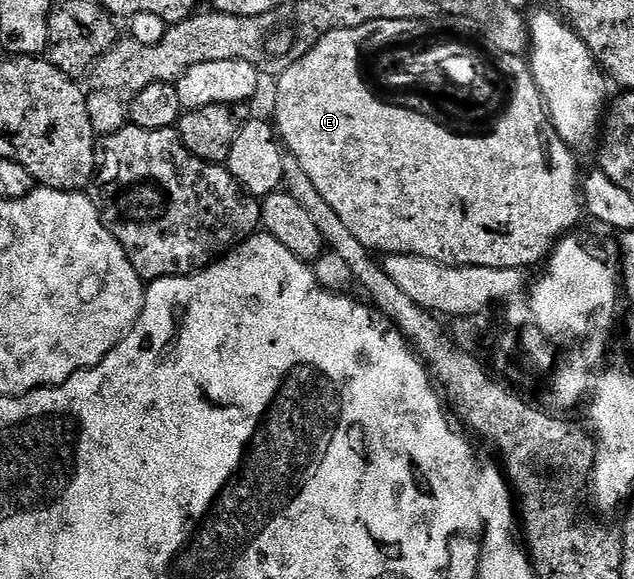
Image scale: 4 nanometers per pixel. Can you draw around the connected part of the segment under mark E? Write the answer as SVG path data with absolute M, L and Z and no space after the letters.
M370 21L361 27L334 29L322 36L314 45L314 49L306 53L306 57L294 61L294 65L279 72L274 123L283 146L290 152L291 158L296 159L298 165L302 165L302 169L306 169L306 177L310 177L310 181L314 181L314 185L318 188L318 193L326 197L326 205L330 205L330 209L334 209L334 213L342 217L350 233L354 233L354 237L358 237L358 241L362 241L362 245L366 245L373 253L401 255L410 252L412 255L443 259L449 263L465 263L494 269L507 267L529 269L528 267L534 266L535 263L543 264L552 254L552 248L577 226L575 223L579 221L580 214L582 216L585 214L586 208L582 198L582 171L580 173L580 167L576 164L577 152L573 151L568 142L556 132L552 118L548 115L548 107L544 103L544 95L538 89L535 77L532 76L529 60L518 55L503 56L505 73L516 78L512 83L512 100L509 101L504 115L488 107L484 112L473 113L472 127L468 123L459 127L448 112L452 107L452 99L444 88L444 71L452 83L470 82L476 75L475 53L468 51L466 44L460 43L456 47L456 60L444 67L444 43L438 36L430 36L428 43L424 39L412 43L412 39L420 35L419 29L416 28L419 26L404 21L399 26L389 27L392 28L387 31L385 21Z

